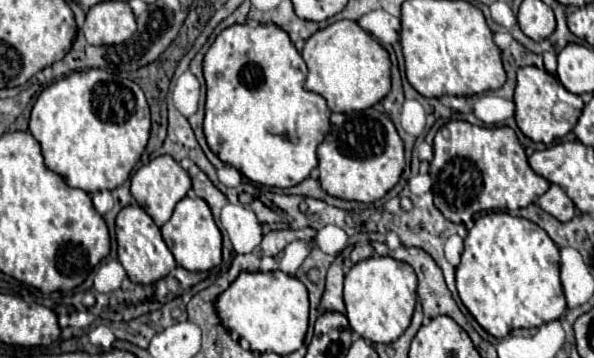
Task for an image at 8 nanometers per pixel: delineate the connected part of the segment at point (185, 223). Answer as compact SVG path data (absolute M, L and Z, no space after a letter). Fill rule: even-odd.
M195 195L183 197L171 219L161 227L165 243L169 243L169 251L177 259L177 265L185 267L187 271L209 271L221 263L221 231L217 229L209 205Z

